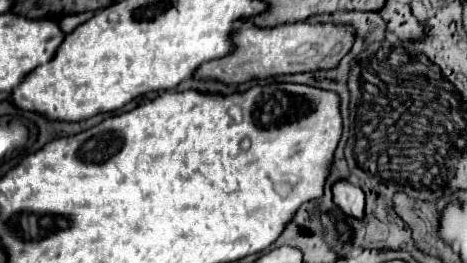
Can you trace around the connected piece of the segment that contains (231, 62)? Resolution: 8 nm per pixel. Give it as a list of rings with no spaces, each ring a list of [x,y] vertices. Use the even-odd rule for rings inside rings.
[[[292,23],[278,27],[254,27],[254,25],[238,25],[230,41],[234,49],[220,57],[202,63],[194,79],[214,79],[226,85],[240,85],[252,79],[268,79],[274,75],[316,71],[316,69],[332,69],[338,61],[350,51],[354,43],[354,31],[350,27],[336,25],[310,25],[310,23]]]

